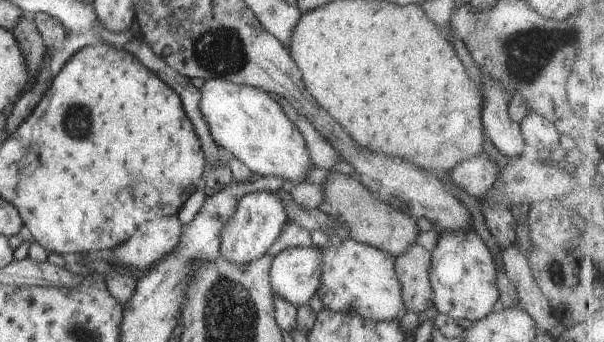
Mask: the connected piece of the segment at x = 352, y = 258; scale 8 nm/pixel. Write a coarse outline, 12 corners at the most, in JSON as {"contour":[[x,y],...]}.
{"contour":[[343,238],[319,248],[316,295],[367,320],[408,311],[394,256]]}

